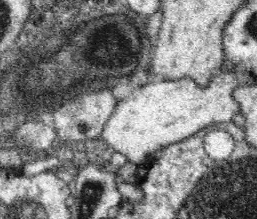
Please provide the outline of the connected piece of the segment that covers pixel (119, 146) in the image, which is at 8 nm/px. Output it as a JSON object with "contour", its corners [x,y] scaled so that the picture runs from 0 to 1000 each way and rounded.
{"contour":[[[907,315],[837,329],[790,402],[724,347],[689,365],[584,370],[455,466],[393,603],[385,653],[412,653],[416,671],[490,712],[498,740],[545,763],[603,694],[767,612],[798,575],[899,562],[907,521],[934,511],[907,429],[922,379],[922,329]]]}

